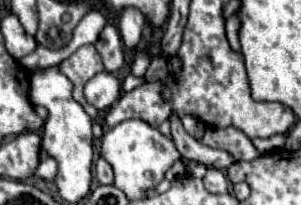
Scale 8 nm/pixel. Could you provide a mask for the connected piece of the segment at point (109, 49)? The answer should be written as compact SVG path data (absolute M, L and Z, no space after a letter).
M106 24L94 46L96 46L98 54L102 56L106 72L114 74L122 68L122 64L124 64L124 46L122 46L122 40L120 40L120 34L118 34L116 26Z

